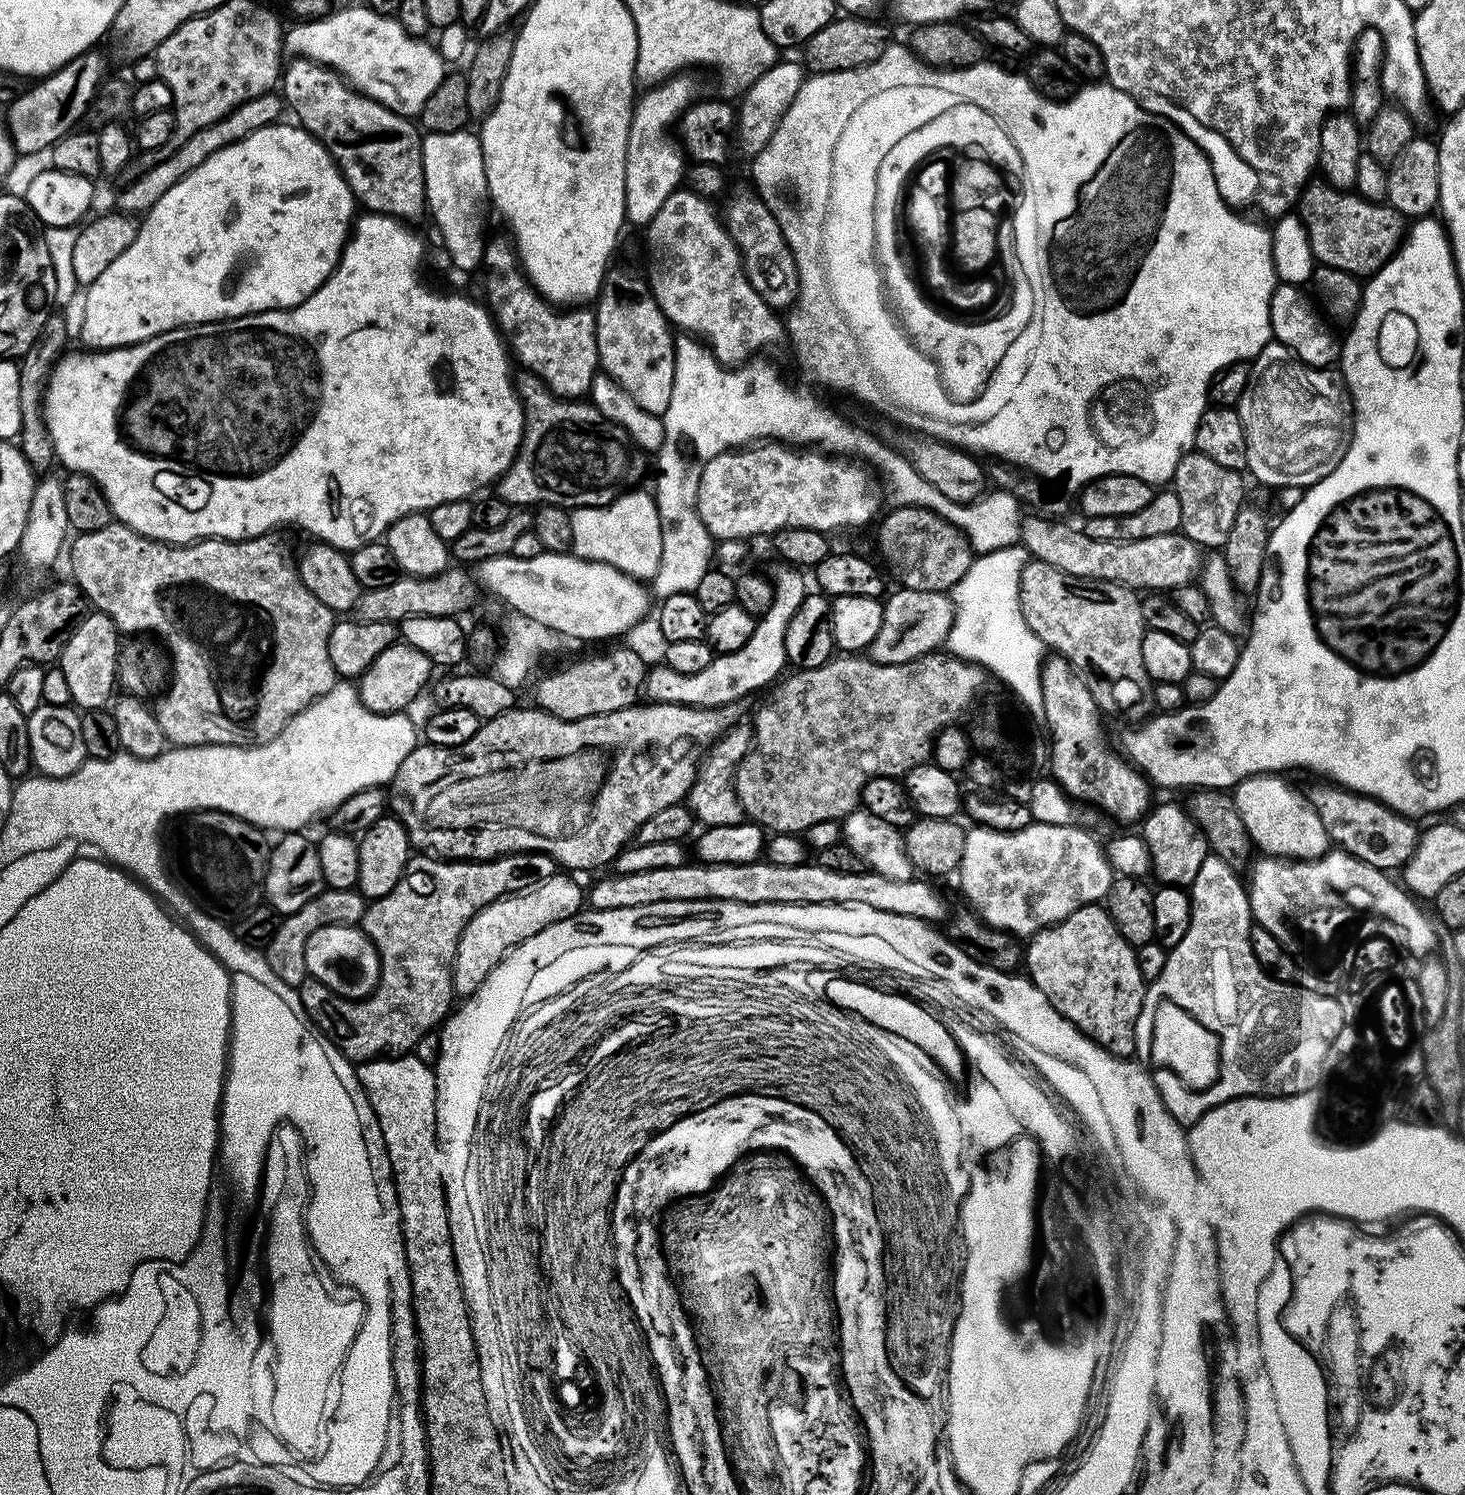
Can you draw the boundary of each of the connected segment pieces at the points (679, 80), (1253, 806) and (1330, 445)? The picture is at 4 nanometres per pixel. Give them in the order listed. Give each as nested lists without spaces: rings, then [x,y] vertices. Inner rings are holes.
[[[691,75],[671,76],[655,88],[647,89],[643,93],[645,96],[641,95],[635,101],[626,154],[626,178],[630,183],[626,186],[624,215],[629,225],[647,226],[658,214],[658,210],[662,210],[662,202],[666,202],[666,198],[670,198],[670,194],[681,187],[686,153],[675,135],[668,136],[668,127],[671,124],[673,127],[697,99],[696,84],[688,76]]]
[[[1264,773],[1244,779],[1232,790],[1234,809],[1239,814],[1251,843],[1267,857],[1314,860],[1326,854],[1330,841],[1311,801],[1292,790],[1278,774]]]
[[[1269,342],[1251,361],[1250,367],[1252,373],[1246,390],[1242,390],[1242,398],[1234,406],[1246,434],[1247,471],[1272,488],[1312,487],[1340,465],[1352,441],[1354,401],[1343,375],[1332,366],[1311,368],[1285,344],[1275,342]]]

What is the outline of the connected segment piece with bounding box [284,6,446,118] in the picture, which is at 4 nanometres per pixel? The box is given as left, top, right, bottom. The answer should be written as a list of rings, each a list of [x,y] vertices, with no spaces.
[[[344,8],[341,12],[335,10],[319,18],[308,18],[296,22],[284,33],[284,52],[292,58],[313,60],[325,64],[334,72],[339,72],[357,92],[377,100],[382,106],[394,110],[400,116],[419,117],[422,106],[426,106],[426,98],[438,90],[446,75],[446,61],[439,55],[437,49],[427,39],[412,37],[400,25],[396,18],[378,14],[372,8]]]

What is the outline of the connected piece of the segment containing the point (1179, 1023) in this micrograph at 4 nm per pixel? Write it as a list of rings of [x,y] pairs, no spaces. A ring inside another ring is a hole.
[[[1154,1004],[1152,1020],[1148,1024],[1156,1024],[1154,1056],[1160,1064],[1161,1074],[1166,1070],[1174,1070],[1182,1086],[1195,1088],[1198,1082],[1208,1080],[1214,1088],[1214,1072],[1224,1064],[1224,1042],[1216,1034],[1210,1036],[1204,1028],[1200,1028],[1172,1004]]]

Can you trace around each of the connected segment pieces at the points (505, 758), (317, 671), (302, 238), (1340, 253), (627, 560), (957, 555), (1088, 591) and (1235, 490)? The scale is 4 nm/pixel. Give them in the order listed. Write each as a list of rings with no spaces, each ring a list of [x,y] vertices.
[[[743,701],[723,704],[718,708],[694,708],[686,704],[658,702],[644,704],[644,706],[635,704],[622,710],[574,720],[562,720],[536,706],[531,706],[532,708],[517,706],[496,715],[494,719],[481,723],[480,728],[477,727],[474,730],[472,738],[460,746],[442,747],[427,742],[417,743],[416,748],[410,750],[410,754],[406,754],[406,762],[398,766],[394,778],[390,781],[390,787],[386,792],[387,807],[391,815],[398,817],[402,826],[408,831],[413,849],[426,856],[434,856],[442,860],[484,861],[495,860],[500,856],[516,852],[544,852],[554,858],[559,867],[570,872],[592,870],[604,865],[607,867],[635,837],[643,822],[667,806],[681,803],[687,797],[698,771],[700,761],[698,746],[708,748],[716,743],[729,728],[743,719],[741,716],[745,706]]]
[[[113,522],[102,526],[102,530],[90,530],[89,532],[79,533],[71,541],[70,552],[72,548],[72,576],[71,579],[79,586],[84,597],[88,599],[89,605],[94,606],[95,611],[107,612],[108,617],[116,623],[117,629],[121,633],[127,634],[127,632],[153,632],[156,636],[161,636],[162,639],[168,643],[167,655],[170,657],[170,680],[172,676],[172,689],[161,698],[157,704],[154,704],[154,711],[156,714],[156,721],[158,726],[162,726],[162,734],[165,741],[169,745],[178,748],[189,748],[190,746],[206,746],[207,744],[239,744],[241,746],[251,746],[253,744],[268,744],[274,738],[278,738],[278,734],[288,725],[293,718],[300,713],[303,708],[309,708],[319,696],[324,696],[329,690],[338,683],[338,677],[334,666],[330,662],[330,650],[328,649],[328,639],[330,638],[330,630],[334,623],[334,613],[331,608],[325,606],[322,602],[318,602],[318,598],[314,598],[314,594],[310,594],[310,590],[306,590],[306,586],[300,580],[300,573],[295,567],[292,568],[288,565],[286,557],[280,553],[278,545],[272,541],[271,535],[256,536],[252,540],[217,540],[215,538],[209,538],[206,540],[198,540],[195,544],[163,544],[161,540],[151,540],[148,536],[138,534],[132,528],[127,528],[125,524],[119,522]]]
[[[277,122],[262,130],[254,130],[246,138],[218,150],[218,154],[210,154],[198,170],[190,170],[178,186],[166,190],[158,202],[143,217],[134,242],[107,268],[93,284],[87,285],[84,296],[84,325],[80,328],[80,336],[87,347],[92,350],[106,348],[124,348],[128,344],[137,344],[143,340],[154,338],[163,332],[175,328],[183,328],[186,324],[215,324],[226,320],[235,320],[237,316],[254,316],[258,312],[275,312],[285,308],[297,308],[304,303],[310,294],[318,291],[328,280],[328,276],[340,263],[344,255],[344,245],[354,227],[358,201],[353,196],[350,186],[345,182],[340,167],[332,160],[332,156],[320,145],[310,133],[295,123]]]
[[[1327,182],[1309,183],[1300,194],[1298,201],[1298,215],[1309,236],[1315,259],[1321,265],[1333,267],[1334,270],[1349,272],[1357,278],[1371,277],[1382,265],[1395,254],[1397,248],[1406,239],[1406,218],[1398,210],[1394,210],[1387,203],[1375,204],[1357,196],[1355,191],[1335,188]]]
[[[629,490],[606,506],[575,509],[571,551],[581,560],[597,560],[641,582],[651,581],[662,558],[662,530],[655,499],[640,491]]]
[[[893,507],[891,511],[884,521],[879,521],[880,529],[876,532],[876,544],[880,547],[880,556],[884,559],[883,567],[887,575],[891,579],[893,576],[897,580],[895,583],[901,588],[947,593],[964,577],[966,570],[970,570],[974,559],[974,544],[968,539],[967,531],[964,528],[955,528],[941,513],[932,512],[929,508]]]
[[[1032,560],[1022,570],[1020,578],[1020,605],[1026,618],[1026,626],[1038,634],[1045,649],[1064,657],[1078,673],[1084,685],[1090,690],[1101,713],[1125,716],[1132,722],[1143,722],[1153,715],[1152,688],[1154,681],[1146,674],[1142,662],[1142,638],[1146,625],[1142,618],[1141,597],[1131,588],[1124,588],[1114,582],[1074,578],[1054,566]]]
[[[1195,450],[1185,452],[1178,462],[1174,490],[1178,494],[1178,502],[1182,502],[1180,531],[1200,545],[1201,549],[1220,550],[1227,542],[1240,508],[1246,504],[1242,477],[1240,472],[1218,466],[1214,458],[1206,458],[1206,454]]]

